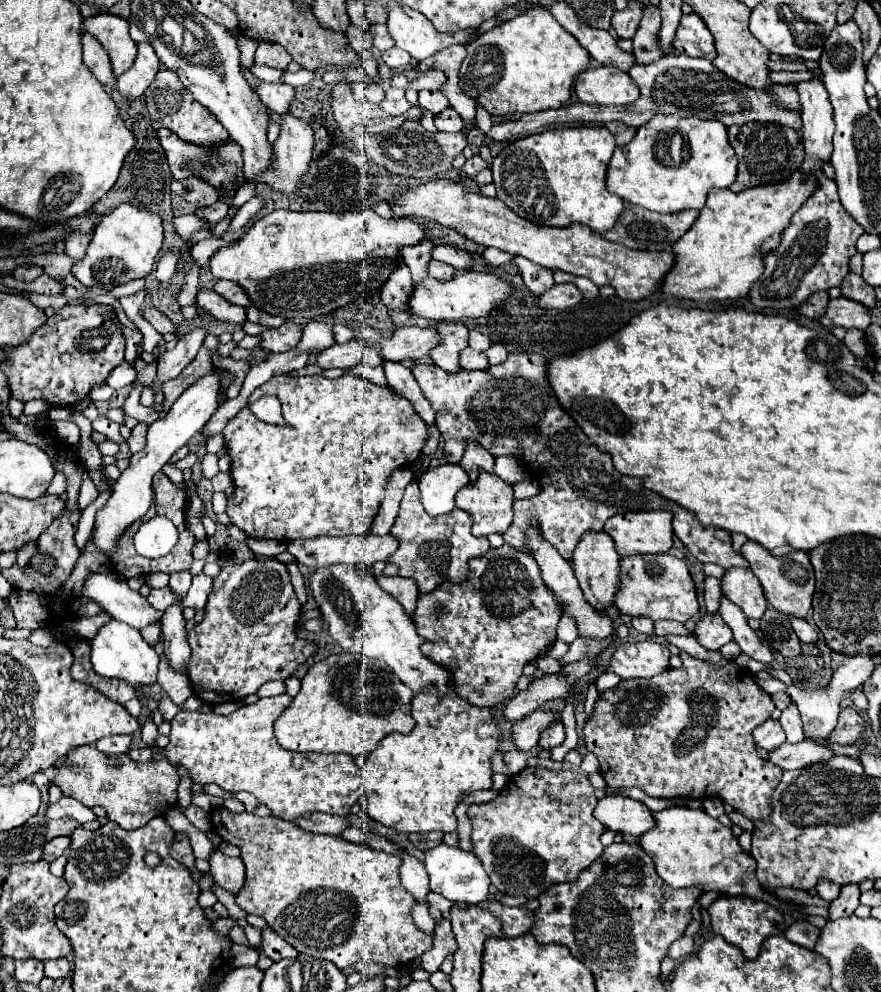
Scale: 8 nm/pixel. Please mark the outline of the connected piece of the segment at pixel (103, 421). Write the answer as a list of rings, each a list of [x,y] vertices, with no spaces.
[[[100,415],[96,421],[92,421],[92,427],[94,427],[94,431],[104,434],[119,445],[125,442],[119,432],[120,425],[110,421],[106,415]]]

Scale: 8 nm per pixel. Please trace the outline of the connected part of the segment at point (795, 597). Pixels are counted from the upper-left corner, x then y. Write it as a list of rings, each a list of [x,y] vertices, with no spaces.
[[[748,541],[740,551],[750,561],[750,569],[760,579],[760,583],[764,587],[764,595],[774,609],[778,609],[782,613],[790,613],[794,617],[808,615],[816,581],[814,581],[814,571],[812,571],[806,551],[792,551],[784,557],[774,557],[774,555],[770,555],[768,549],[764,549],[762,545],[758,545],[754,541]]]

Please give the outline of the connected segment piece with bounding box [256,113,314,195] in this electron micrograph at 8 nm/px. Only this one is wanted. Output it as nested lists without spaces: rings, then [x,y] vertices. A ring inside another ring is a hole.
[[[284,115],[282,117],[282,127],[280,127],[280,137],[276,139],[276,143],[272,145],[274,149],[274,159],[270,163],[270,167],[266,171],[262,171],[256,179],[266,183],[268,187],[272,187],[278,193],[284,195],[292,195],[298,193],[302,187],[302,179],[308,173],[308,165],[312,161],[312,147],[314,147],[314,133],[312,127],[292,115]]]

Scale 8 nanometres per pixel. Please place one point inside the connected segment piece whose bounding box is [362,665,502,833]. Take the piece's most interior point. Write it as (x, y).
(414, 782)

